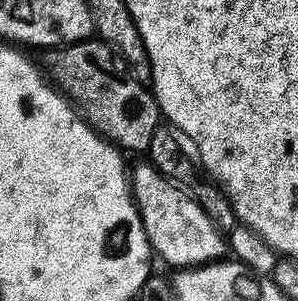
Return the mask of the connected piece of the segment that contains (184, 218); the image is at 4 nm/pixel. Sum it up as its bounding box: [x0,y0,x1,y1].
[132,165,228,267]

